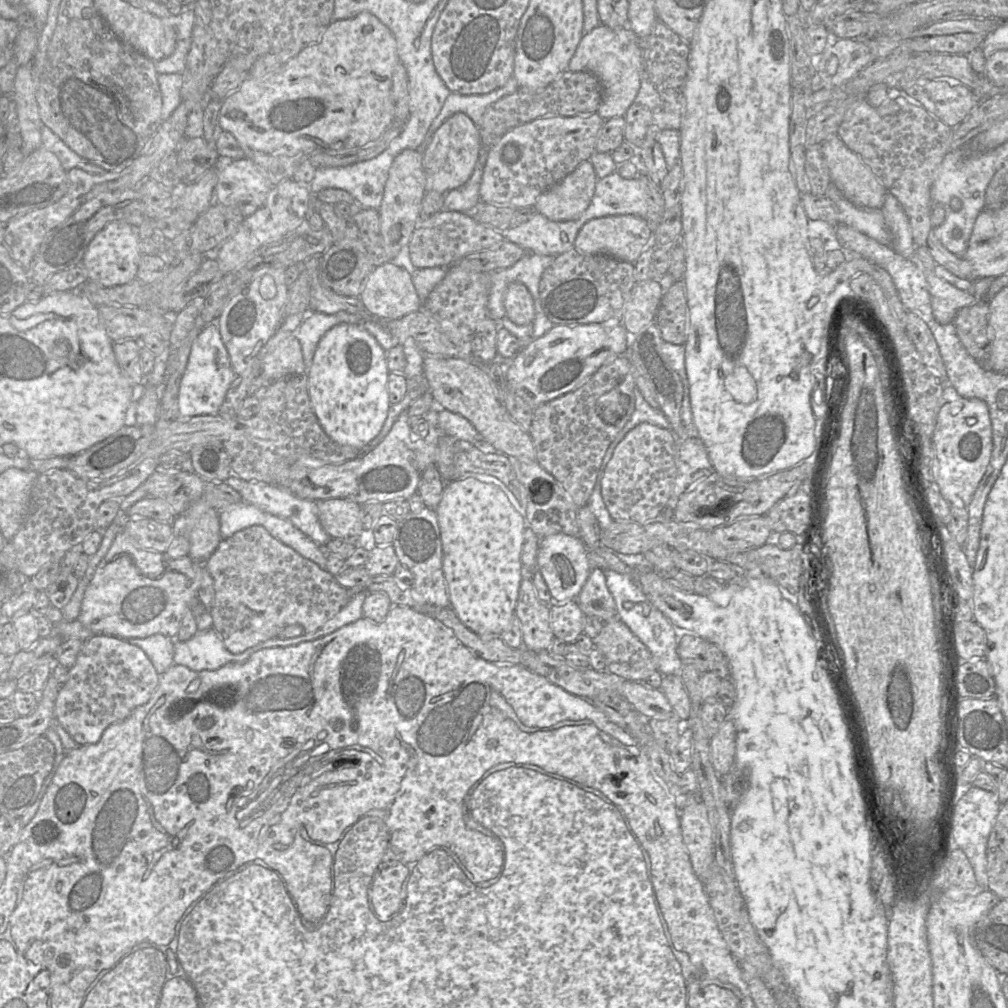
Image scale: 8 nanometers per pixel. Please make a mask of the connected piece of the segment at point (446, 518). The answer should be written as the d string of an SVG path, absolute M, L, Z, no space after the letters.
M467 477L445 484L436 508L443 550L443 571L450 606L461 622L480 636L501 636L515 616L524 568L521 562L524 517L513 507L506 493L493 483Z

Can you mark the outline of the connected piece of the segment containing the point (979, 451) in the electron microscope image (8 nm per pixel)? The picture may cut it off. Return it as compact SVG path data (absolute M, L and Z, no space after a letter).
M951 386L945 387L936 413L932 435L937 459L936 486L950 506L968 508L990 461L992 452L992 426L987 404L977 398L961 397Z

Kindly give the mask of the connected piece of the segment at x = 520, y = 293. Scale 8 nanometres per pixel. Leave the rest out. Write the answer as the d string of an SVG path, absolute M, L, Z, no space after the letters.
M513 282L508 285L504 306L506 316L517 325L533 323L535 319L534 300L527 287L520 282Z

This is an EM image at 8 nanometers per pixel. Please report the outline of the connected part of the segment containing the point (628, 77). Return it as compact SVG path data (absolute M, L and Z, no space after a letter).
M599 24L588 33L584 33L578 47L571 58L568 70L589 71L601 81L604 92L596 113L604 120L614 117L622 117L634 102L640 89L643 53L641 41L629 28L612 29Z

